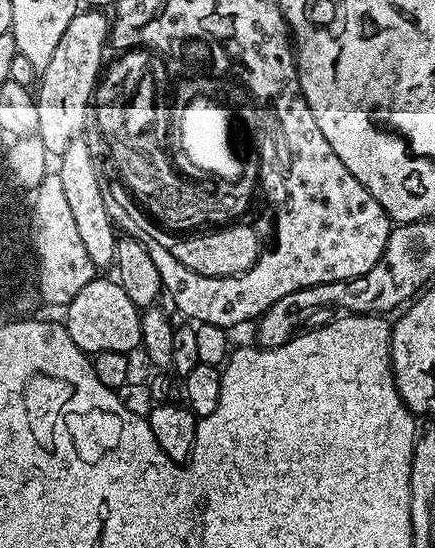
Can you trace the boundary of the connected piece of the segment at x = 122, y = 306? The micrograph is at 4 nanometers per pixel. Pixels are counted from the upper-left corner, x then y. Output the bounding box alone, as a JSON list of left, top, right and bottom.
[64,276,142,356]

